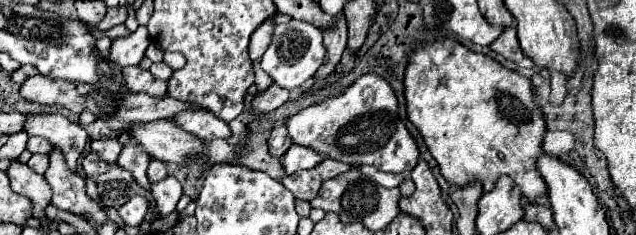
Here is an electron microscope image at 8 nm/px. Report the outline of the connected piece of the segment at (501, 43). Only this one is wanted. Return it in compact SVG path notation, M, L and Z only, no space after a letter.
M515 25L507 27L507 29L499 35L499 39L495 39L495 41L491 43L491 49L493 49L495 53L503 55L503 57L509 59L509 61L515 61L515 63L521 61L521 59L523 59L523 51L521 51L519 41L517 41Z

